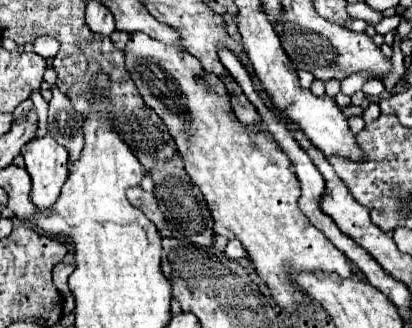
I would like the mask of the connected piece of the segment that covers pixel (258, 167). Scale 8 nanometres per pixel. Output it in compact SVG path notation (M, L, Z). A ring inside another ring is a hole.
M143 32L129 34L129 42L123 48L123 54L125 54L127 72L131 74L131 80L135 82L143 102L151 110L155 110L157 116L167 124L167 130L171 138L175 140L175 146L183 158L189 178L201 188L205 202L215 220L215 226L213 226L215 234L227 236L229 240L239 240L247 248L251 262L257 268L257 274L261 276L261 280L267 282L267 286L273 292L273 298L277 300L281 308L285 308L287 312L295 312L299 308L299 302L309 300L303 292L299 292L291 276L285 274L283 268L287 264L293 270L309 270L309 272L325 270L325 272L335 272L343 278L355 272L347 256L343 256L323 236L323 232L319 232L301 212L299 208L301 190L299 190L297 176L293 172L293 164L287 160L281 148L273 142L271 134L251 132L237 120L229 104L229 92L215 74L203 72L199 60L195 60L187 50L151 40Z

